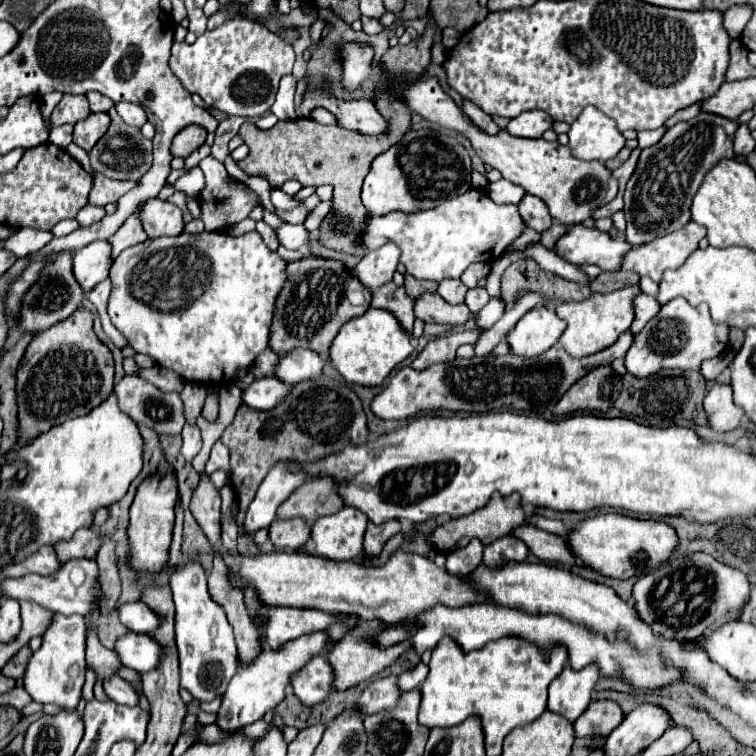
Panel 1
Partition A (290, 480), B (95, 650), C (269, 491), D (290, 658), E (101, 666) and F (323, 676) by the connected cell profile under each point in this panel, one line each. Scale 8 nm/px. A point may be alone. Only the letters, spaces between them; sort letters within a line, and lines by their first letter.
A C
B E
D
F

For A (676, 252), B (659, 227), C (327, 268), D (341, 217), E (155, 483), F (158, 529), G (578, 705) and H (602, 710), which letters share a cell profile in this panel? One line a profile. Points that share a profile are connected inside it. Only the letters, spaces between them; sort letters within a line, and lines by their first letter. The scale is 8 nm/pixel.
A
B
C
D
E F
G
H

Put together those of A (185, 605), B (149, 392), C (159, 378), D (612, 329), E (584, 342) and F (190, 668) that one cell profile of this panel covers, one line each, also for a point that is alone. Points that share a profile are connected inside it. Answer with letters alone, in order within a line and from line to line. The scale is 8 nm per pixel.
A F
B
C
D E

